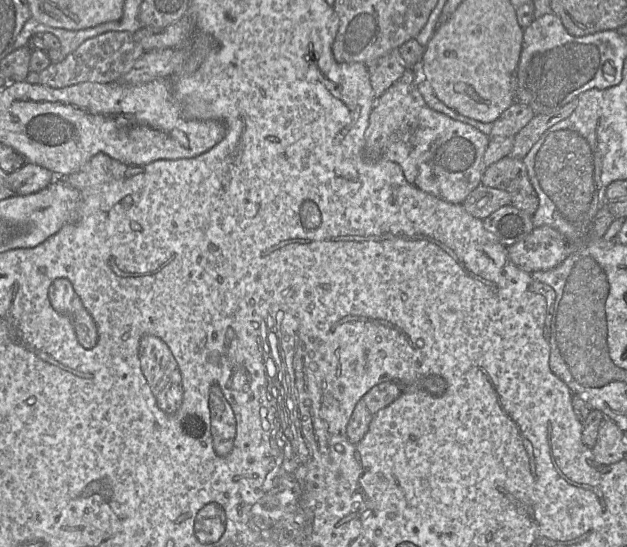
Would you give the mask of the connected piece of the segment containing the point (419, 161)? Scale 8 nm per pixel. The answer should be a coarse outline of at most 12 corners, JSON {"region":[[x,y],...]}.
{"region":[[416,83],[376,98],[363,156],[462,204],[489,136],[429,108]]}

